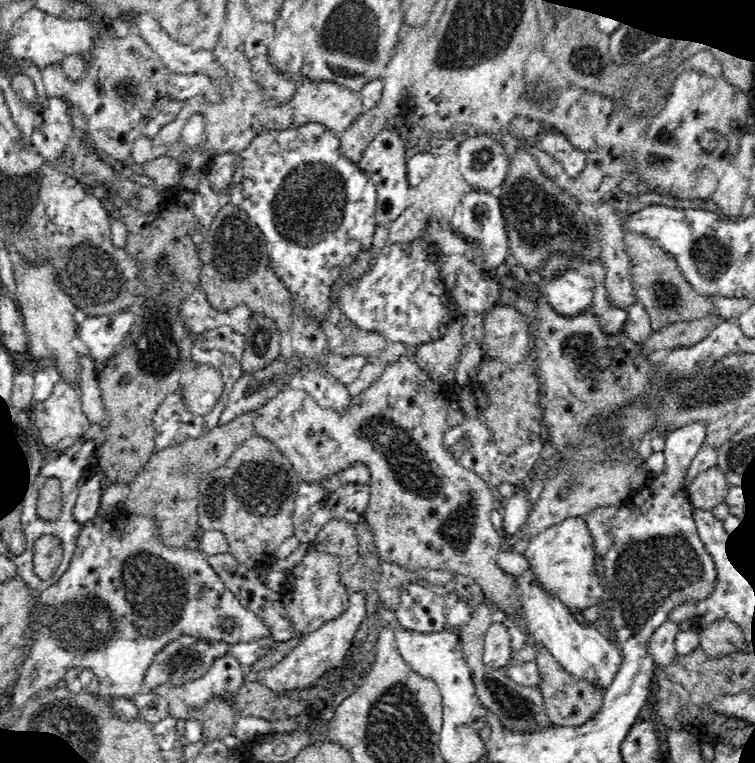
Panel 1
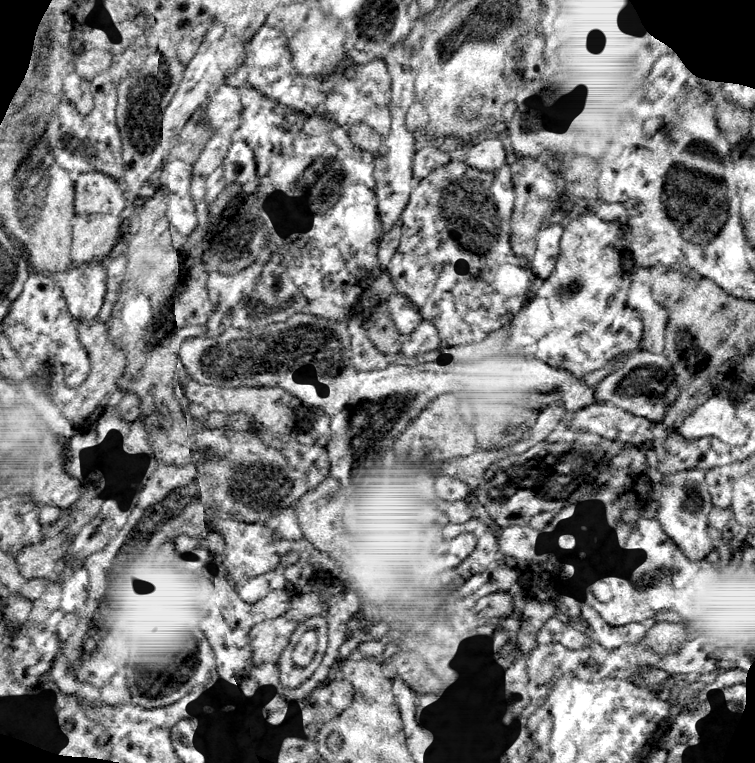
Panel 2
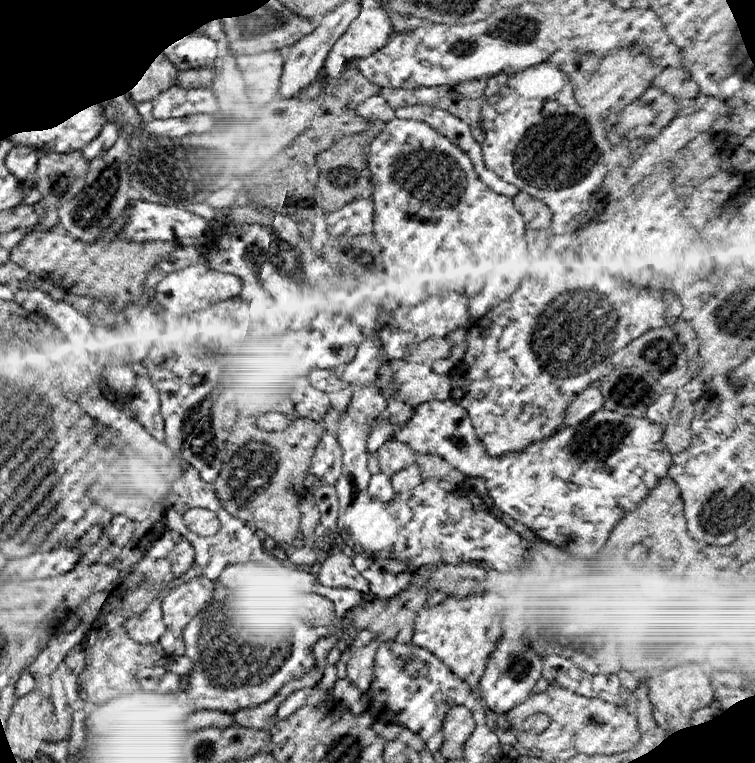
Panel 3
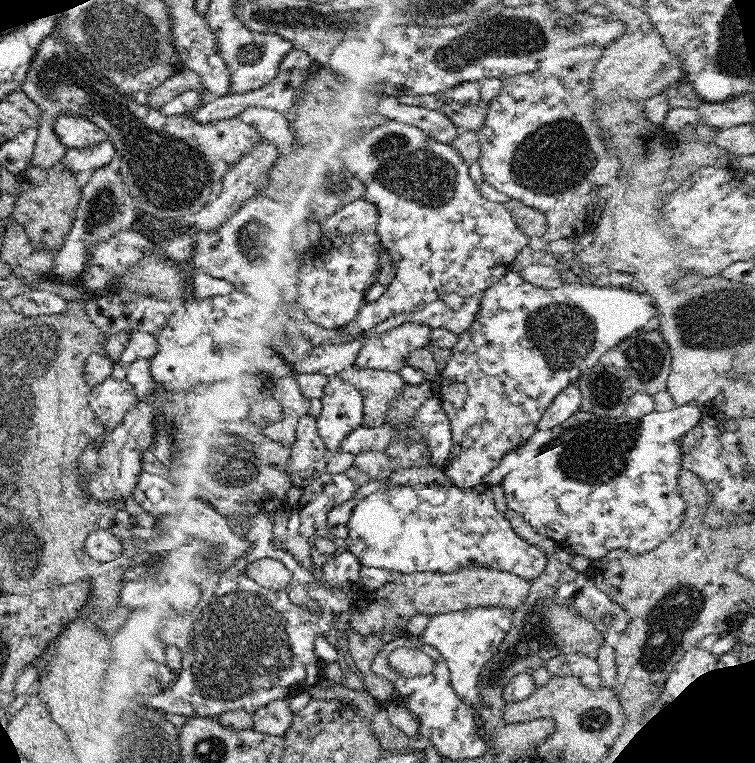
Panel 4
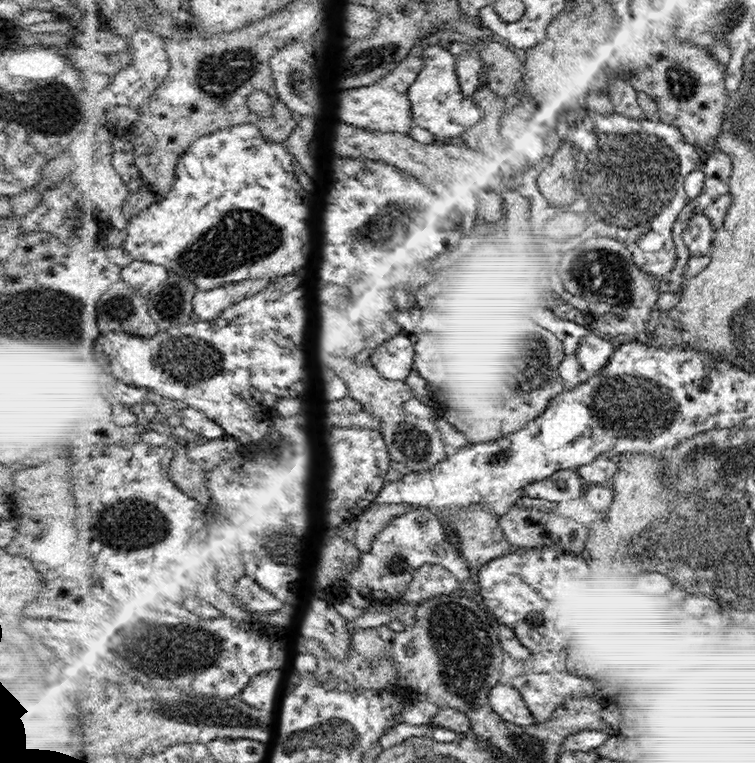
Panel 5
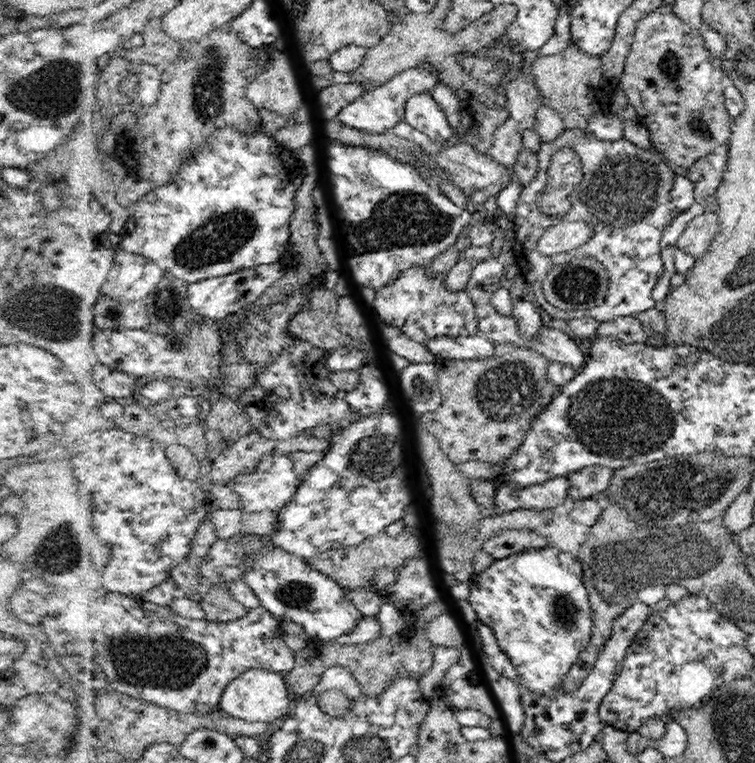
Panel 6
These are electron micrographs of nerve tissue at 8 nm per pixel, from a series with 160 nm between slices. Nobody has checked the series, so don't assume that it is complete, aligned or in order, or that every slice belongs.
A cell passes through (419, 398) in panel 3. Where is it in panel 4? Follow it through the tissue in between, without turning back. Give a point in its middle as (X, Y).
(376, 387)

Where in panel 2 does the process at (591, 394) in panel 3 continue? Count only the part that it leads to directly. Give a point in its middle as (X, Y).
(545, 254)

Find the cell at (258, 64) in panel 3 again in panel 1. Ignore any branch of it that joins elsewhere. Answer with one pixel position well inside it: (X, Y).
(104, 337)

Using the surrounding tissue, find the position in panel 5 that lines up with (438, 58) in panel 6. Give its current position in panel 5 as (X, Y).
(440, 54)

